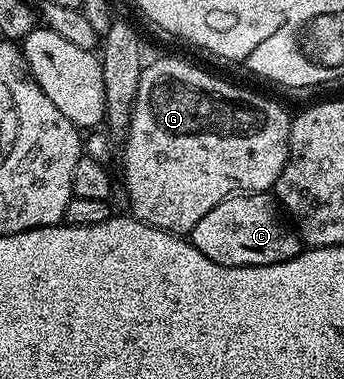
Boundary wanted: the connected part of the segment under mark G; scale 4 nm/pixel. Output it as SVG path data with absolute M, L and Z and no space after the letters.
M157 58L153 63L146 65L144 70L141 72L141 79L138 84L138 92L134 97L133 111L131 112L129 127L127 133L124 135L125 138L125 190L129 193L129 206L131 209L132 217L138 218L140 222L145 222L149 226L154 226L160 230L166 230L172 234L178 236L189 236L192 235L195 224L199 224L199 220L203 220L203 216L207 212L211 212L211 208L215 208L215 204L219 204L225 198L228 198L238 192L269 192L274 189L279 180L279 176L283 172L285 167L285 161L289 155L289 123L291 121L291 114L288 114L283 107L277 102L272 102L269 98L264 98L261 94L256 94L253 90L244 90L241 86L232 86L229 82L224 82L221 78L216 78L213 74L208 74L205 70L200 70L197 66L192 66L189 62L184 62L181 58Z

